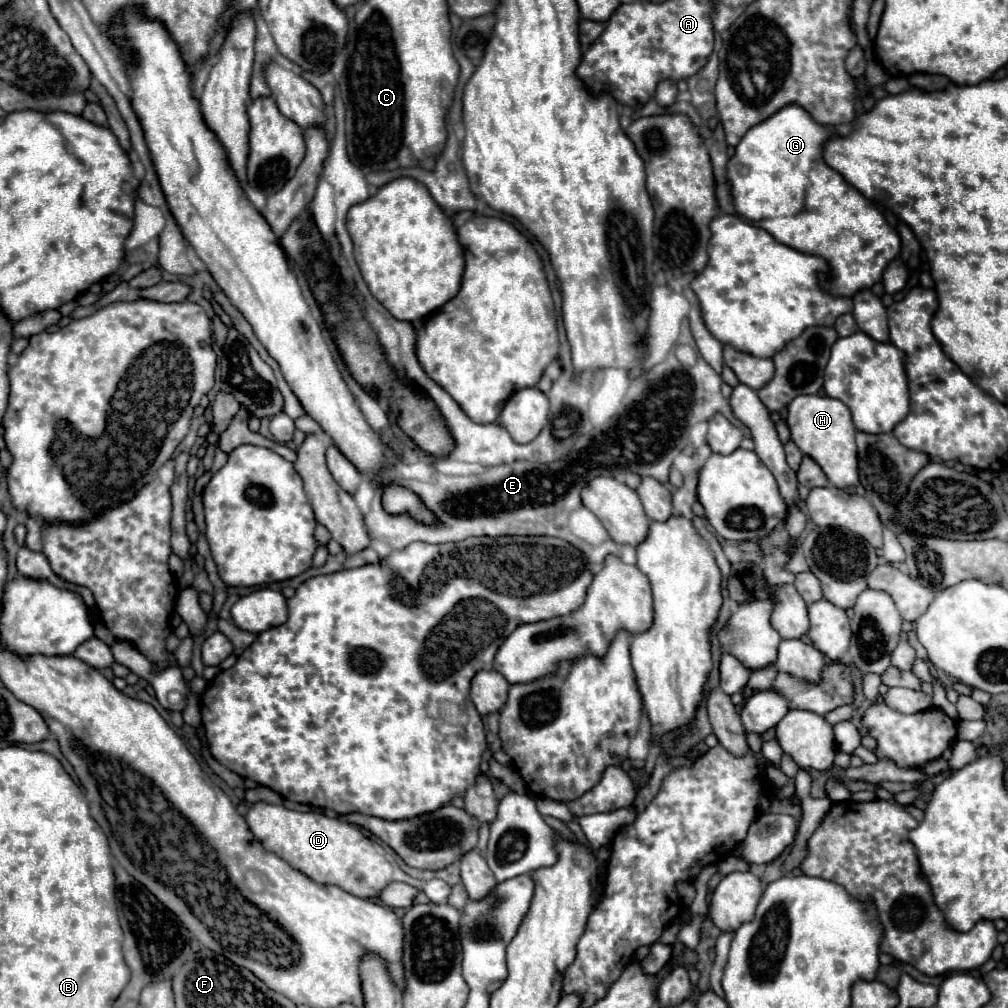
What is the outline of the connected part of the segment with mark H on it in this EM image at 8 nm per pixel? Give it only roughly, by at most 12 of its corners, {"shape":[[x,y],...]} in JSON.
{"shape":[[801,394],[791,440],[833,486],[859,482],[855,426],[841,400]]}

